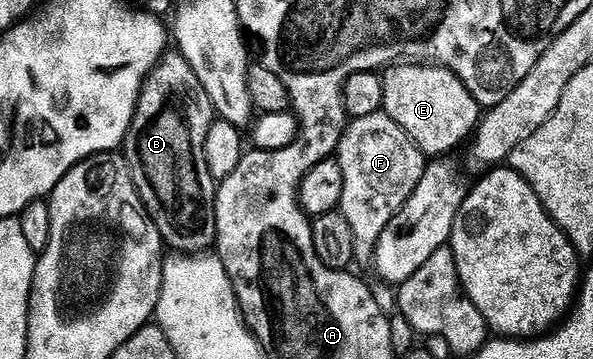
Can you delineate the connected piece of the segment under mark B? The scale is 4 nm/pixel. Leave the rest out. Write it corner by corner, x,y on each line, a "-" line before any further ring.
165,52
140,89
122,160
165,246
177,253
200,255
216,243
218,182
206,163
206,139
213,120
212,100
194,67
179,52

